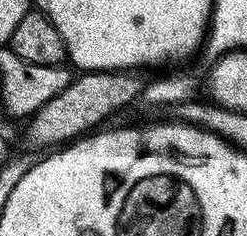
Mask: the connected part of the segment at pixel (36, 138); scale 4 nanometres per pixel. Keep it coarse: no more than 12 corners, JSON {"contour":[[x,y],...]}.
{"contour":[[133,70],[76,75],[24,123],[60,148],[140,99]]}

